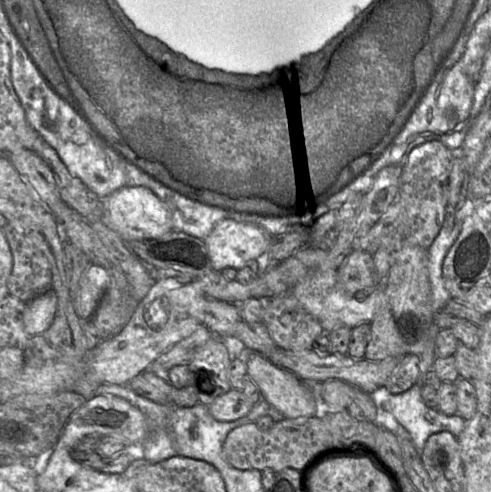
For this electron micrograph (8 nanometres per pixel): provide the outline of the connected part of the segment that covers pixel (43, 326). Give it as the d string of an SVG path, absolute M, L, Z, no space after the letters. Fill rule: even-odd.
M53 289L25 302L22 319L29 336L40 335L49 329L57 312L57 296Z

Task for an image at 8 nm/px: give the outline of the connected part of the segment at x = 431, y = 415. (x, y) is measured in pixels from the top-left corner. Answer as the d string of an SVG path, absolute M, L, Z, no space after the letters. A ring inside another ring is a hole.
M419 378L419 382L404 393L385 394L378 398L380 406L406 429L419 452L430 435L448 431L458 437L467 423L459 414L446 415L438 409L428 407L422 399L422 386Z

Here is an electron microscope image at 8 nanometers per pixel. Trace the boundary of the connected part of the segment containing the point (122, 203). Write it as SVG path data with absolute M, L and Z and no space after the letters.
M142 186L122 187L109 195L104 203L104 223L116 232L123 241L153 240L172 229L168 208L148 188Z

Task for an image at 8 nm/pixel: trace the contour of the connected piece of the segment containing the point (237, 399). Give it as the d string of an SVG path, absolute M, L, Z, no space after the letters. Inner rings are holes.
M230 389L218 396L209 406L213 418L222 422L230 422L245 417L253 408L242 390Z

